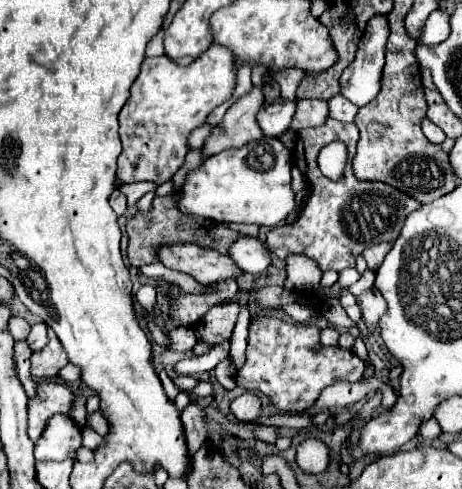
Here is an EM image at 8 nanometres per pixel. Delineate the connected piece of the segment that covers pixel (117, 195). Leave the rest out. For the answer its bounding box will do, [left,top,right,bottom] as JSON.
[110,190,126,216]

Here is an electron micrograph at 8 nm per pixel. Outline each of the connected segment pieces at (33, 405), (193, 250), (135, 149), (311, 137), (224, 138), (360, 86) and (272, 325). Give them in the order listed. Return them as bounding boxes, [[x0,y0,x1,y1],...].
[[28,382,74,442],[158,244,244,284],[118,44,236,182],[266,118,420,272],[204,86,264,156],[340,16,388,106],[236,316,364,412]]

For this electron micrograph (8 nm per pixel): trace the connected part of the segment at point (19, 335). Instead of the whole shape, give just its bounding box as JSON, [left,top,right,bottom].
[10,316,30,340]

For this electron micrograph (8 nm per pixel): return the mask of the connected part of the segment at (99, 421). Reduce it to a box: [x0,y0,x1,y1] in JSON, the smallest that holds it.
[86,410,108,436]

